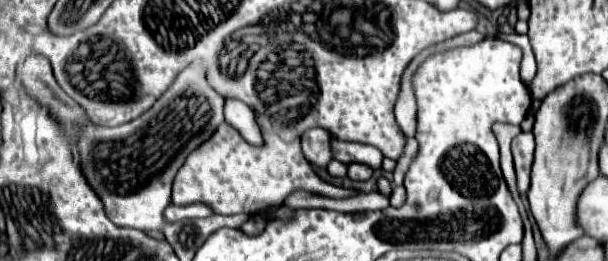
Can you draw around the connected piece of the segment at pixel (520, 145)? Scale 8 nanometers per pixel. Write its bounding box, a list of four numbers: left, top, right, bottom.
[513,131,533,197]

